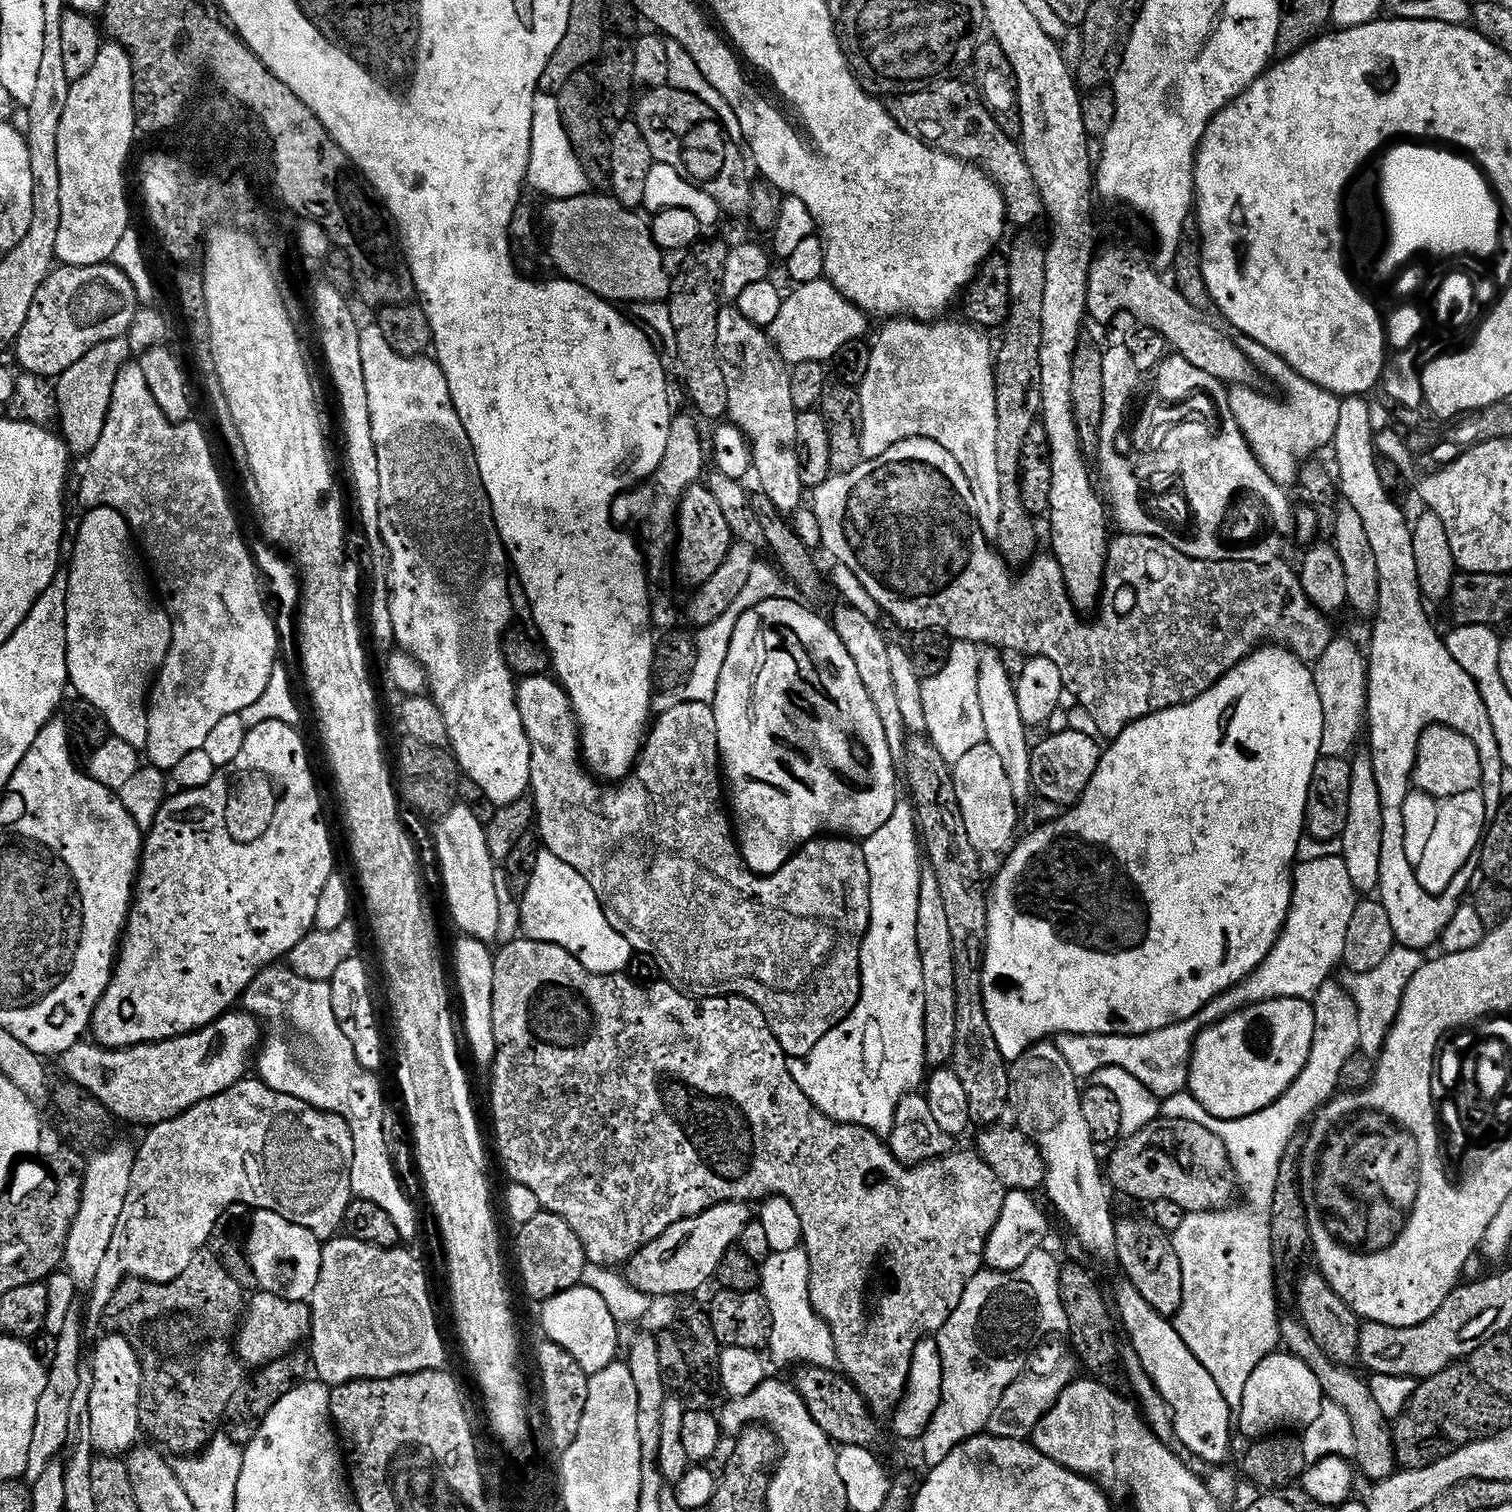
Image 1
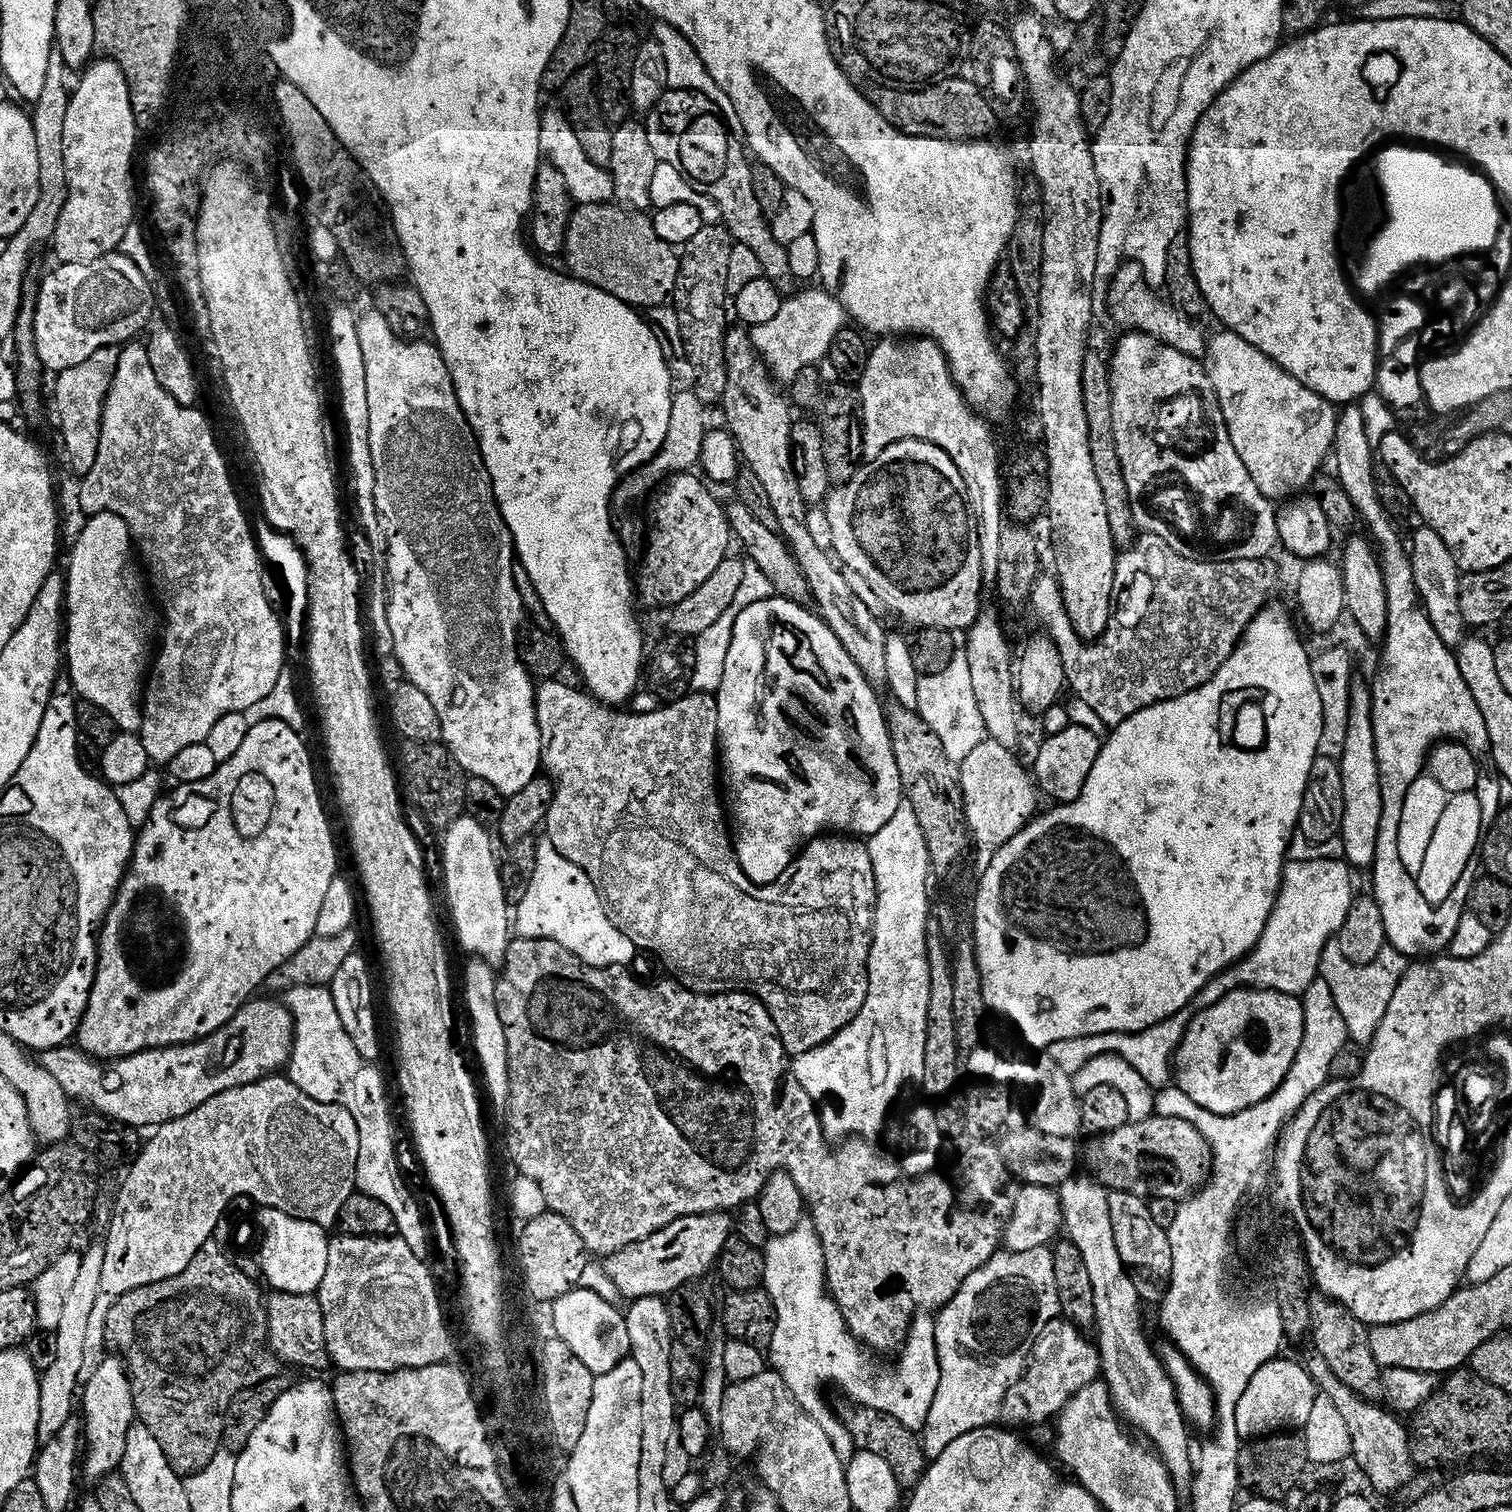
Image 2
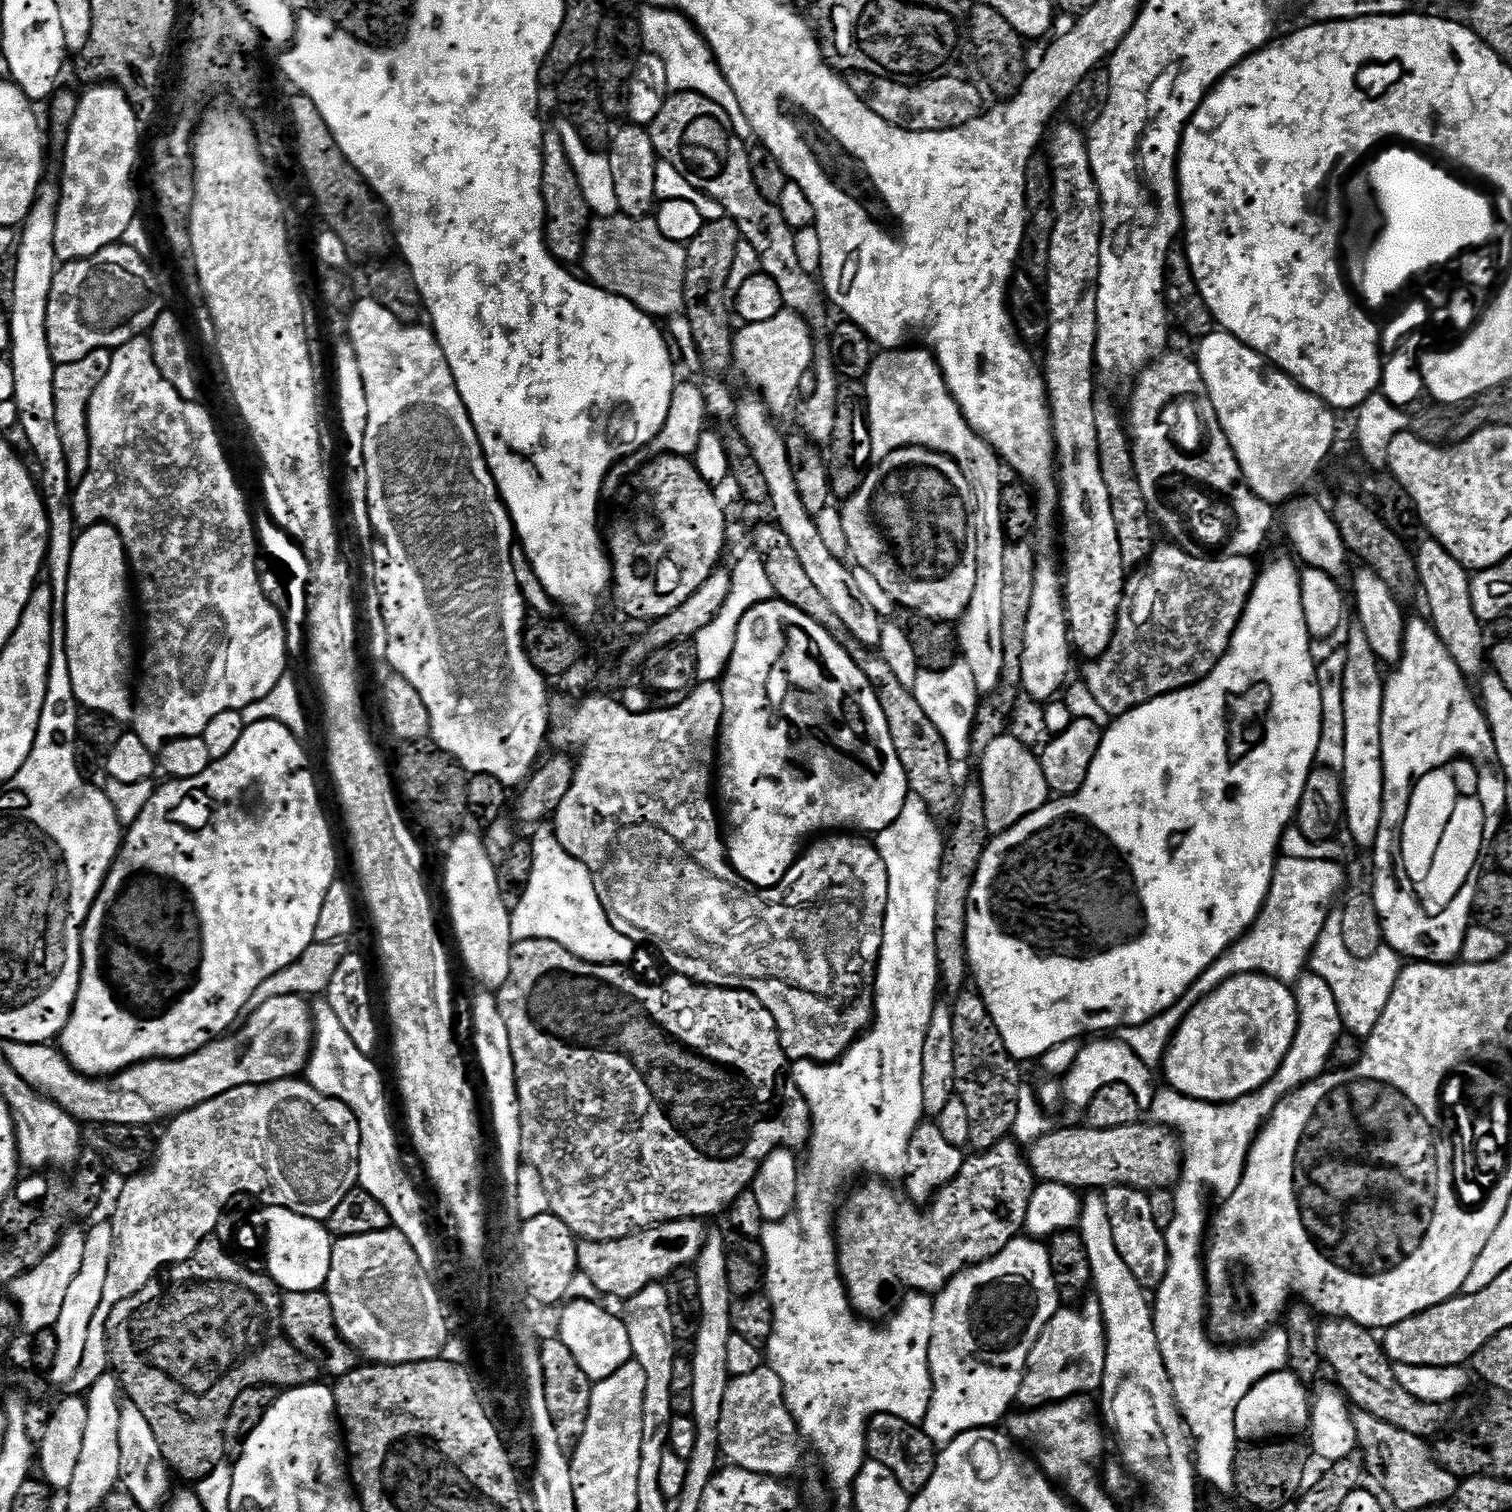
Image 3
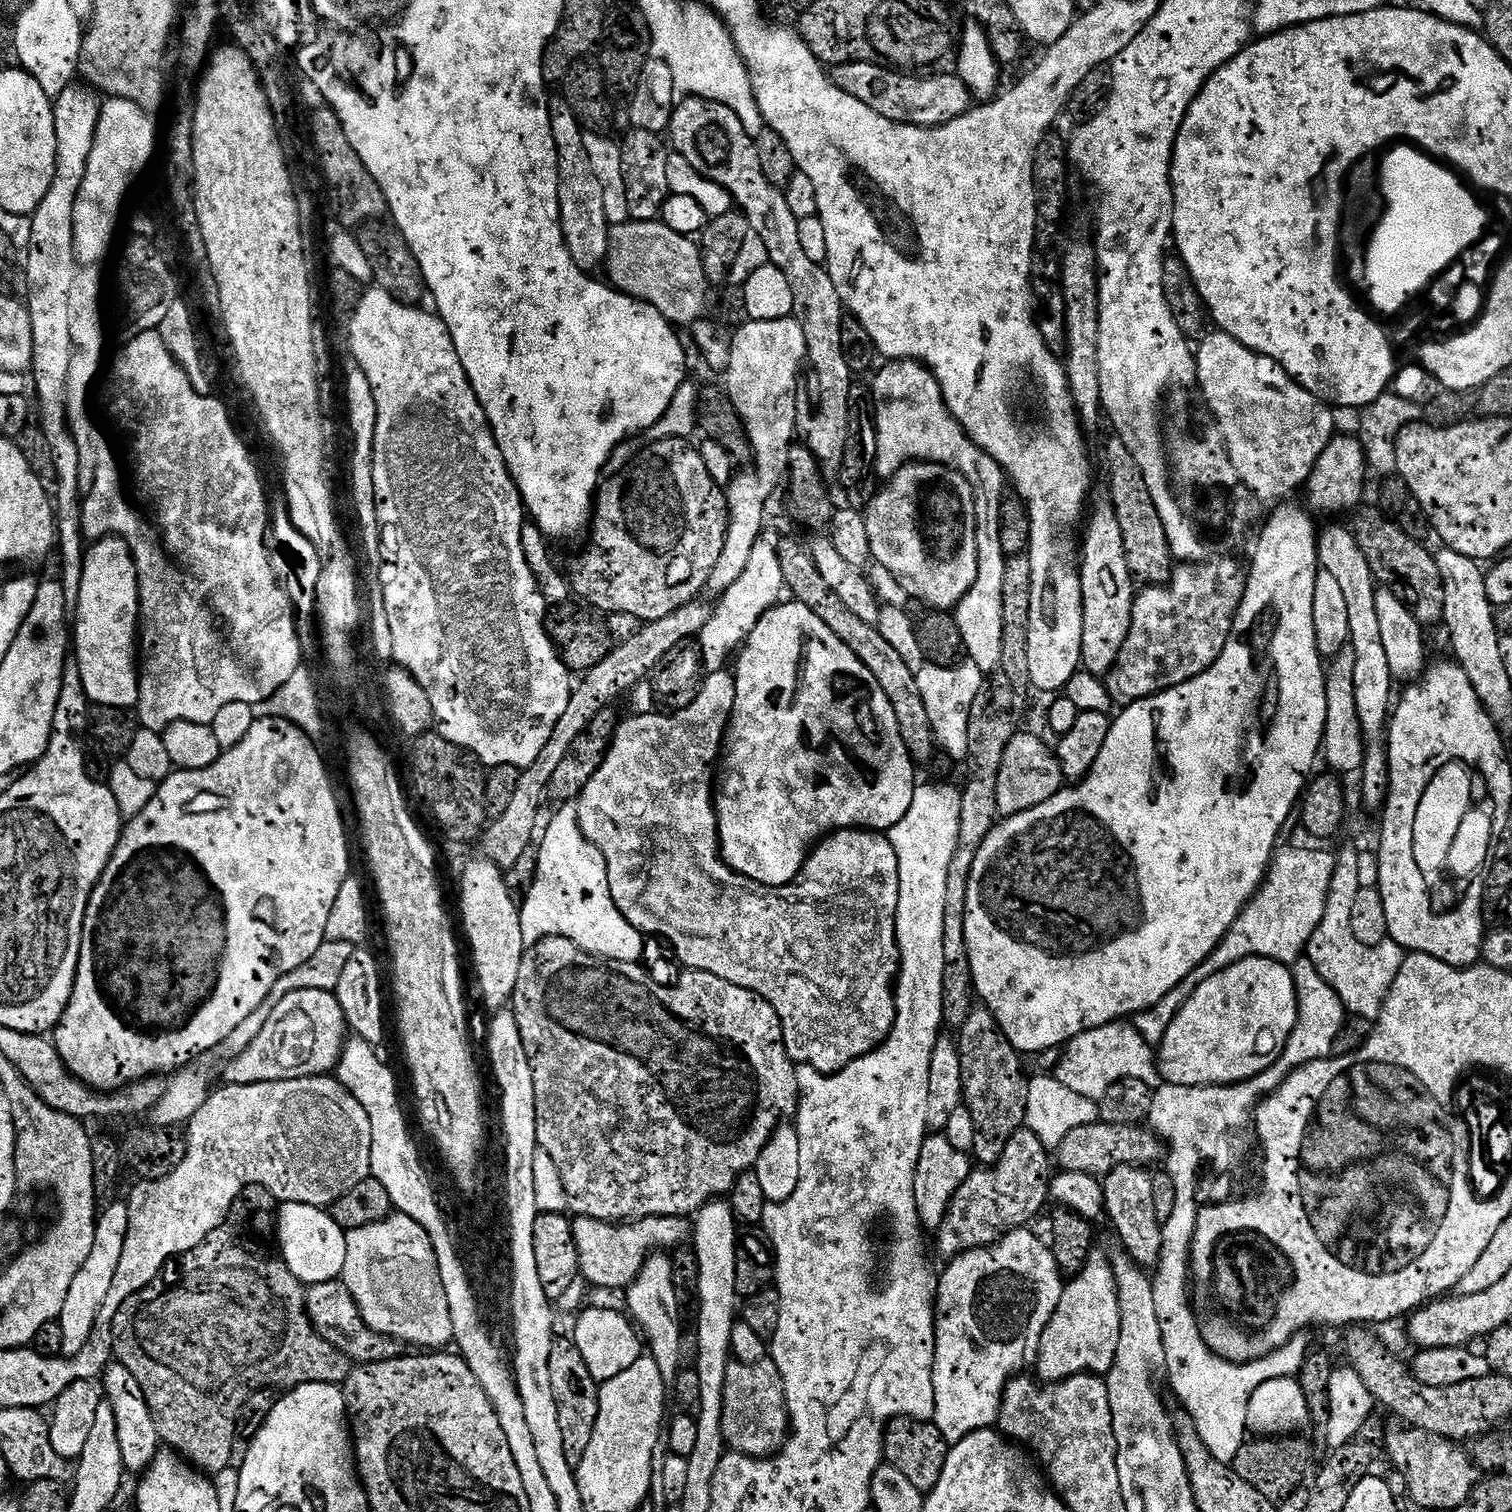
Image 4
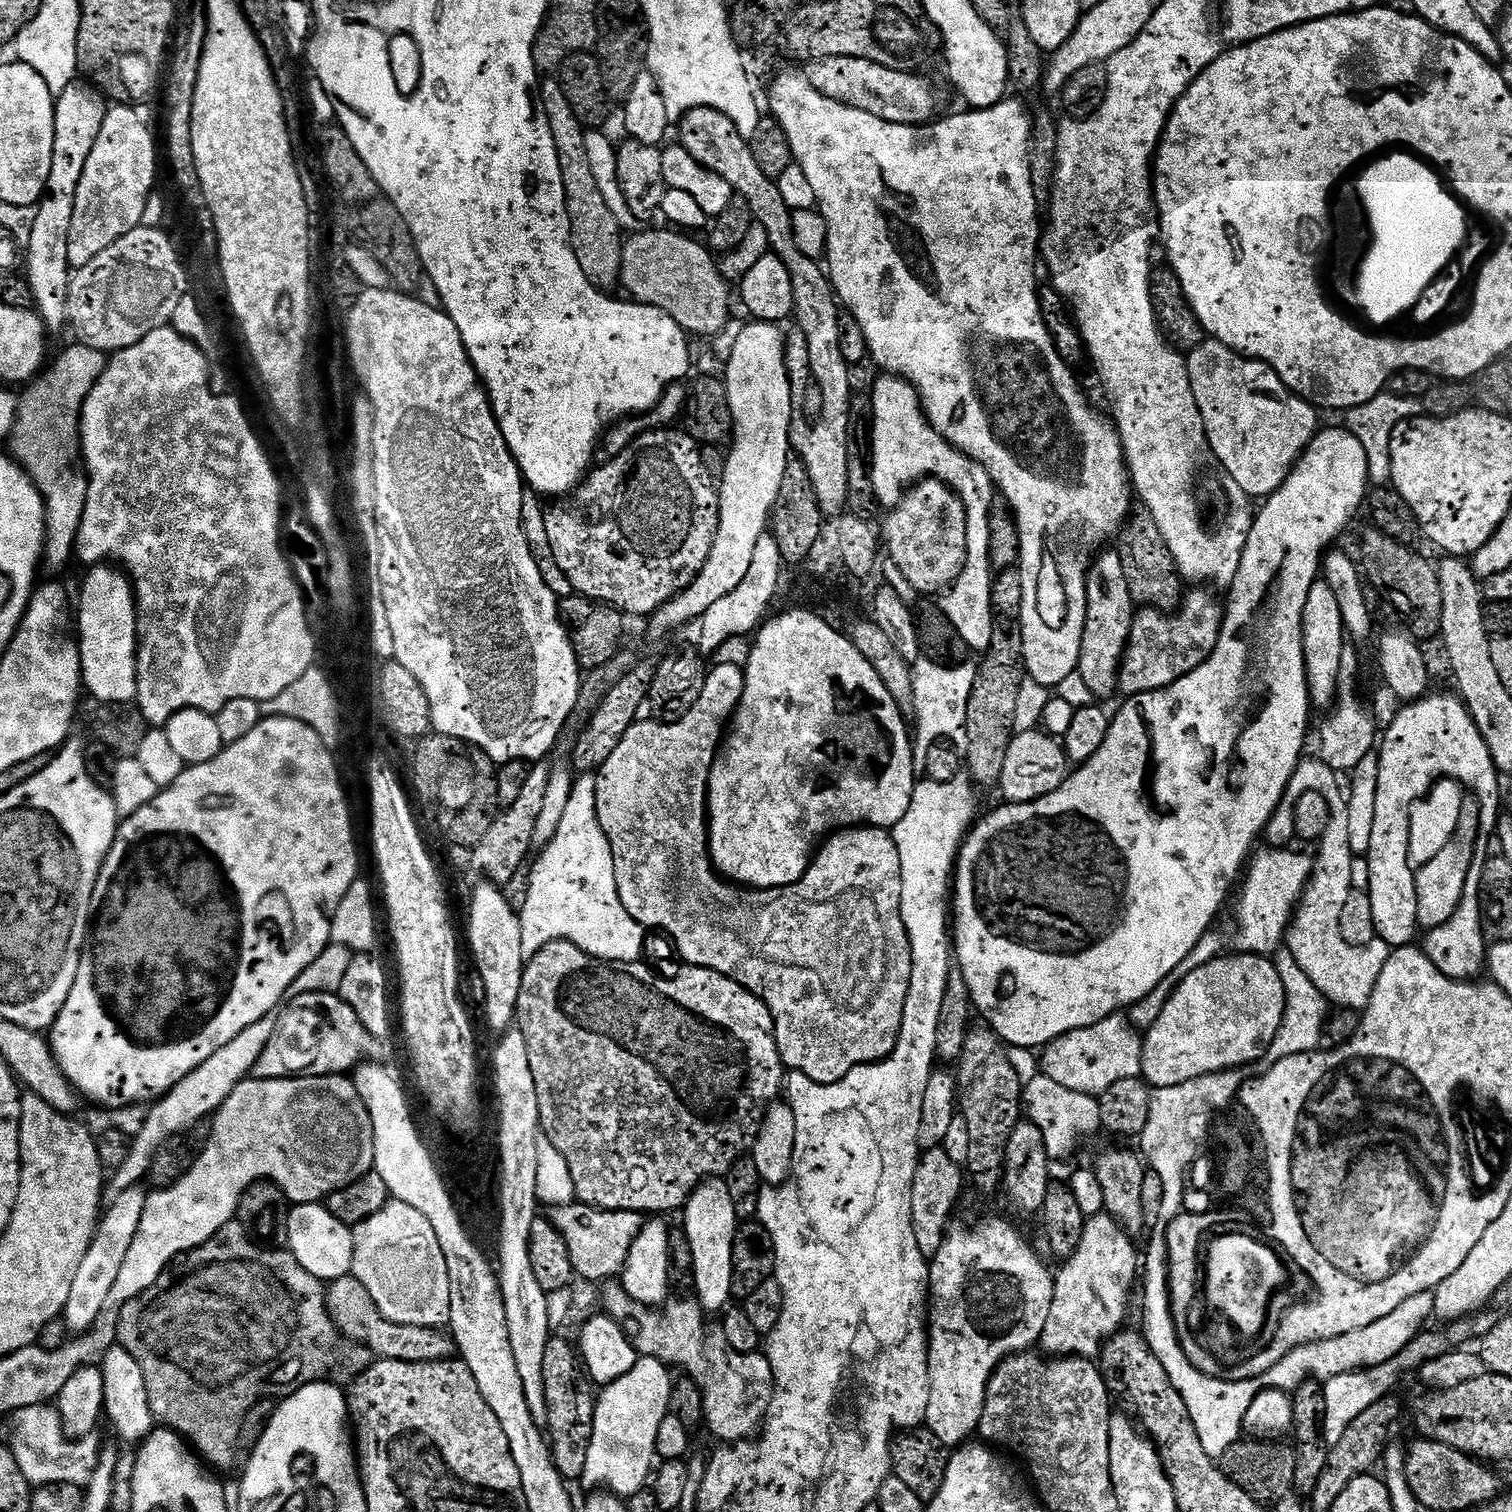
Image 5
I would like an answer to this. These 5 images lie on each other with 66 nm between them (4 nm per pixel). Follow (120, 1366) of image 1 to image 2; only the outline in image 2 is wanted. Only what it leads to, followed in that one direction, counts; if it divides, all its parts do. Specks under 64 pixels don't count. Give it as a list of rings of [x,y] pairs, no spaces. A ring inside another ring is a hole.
[[[106,1358],[102,1366],[94,1370],[94,1378],[90,1378],[90,1382],[82,1388],[82,1436],[86,1441],[82,1452],[82,1472],[83,1475],[85,1472],[92,1482],[99,1482],[119,1469],[122,1454],[126,1454],[126,1434],[137,1419],[127,1367],[123,1359],[115,1359]]]

